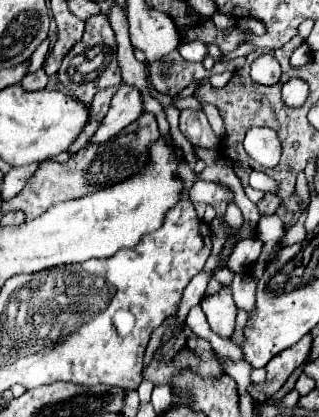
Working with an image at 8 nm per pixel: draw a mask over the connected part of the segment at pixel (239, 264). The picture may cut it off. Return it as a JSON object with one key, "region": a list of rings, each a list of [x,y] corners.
{"region":[[[243,238],[235,246],[233,254],[229,256],[227,268],[235,274],[247,272],[257,262],[257,258],[261,256],[261,250],[263,250],[263,242],[259,238]]]}

